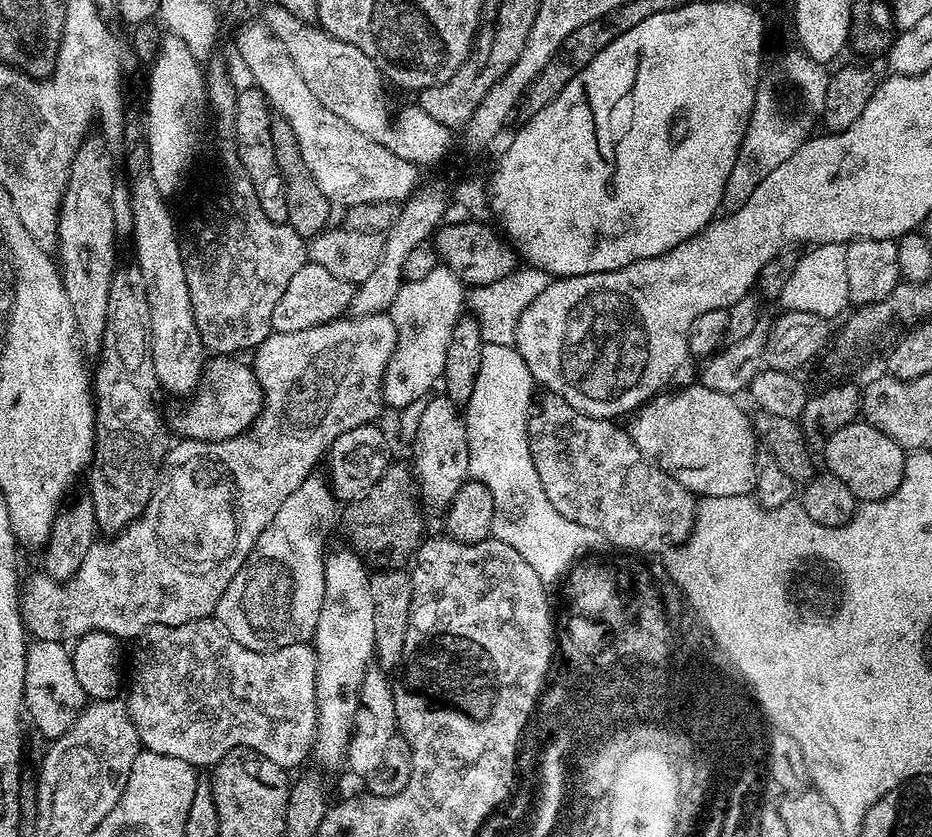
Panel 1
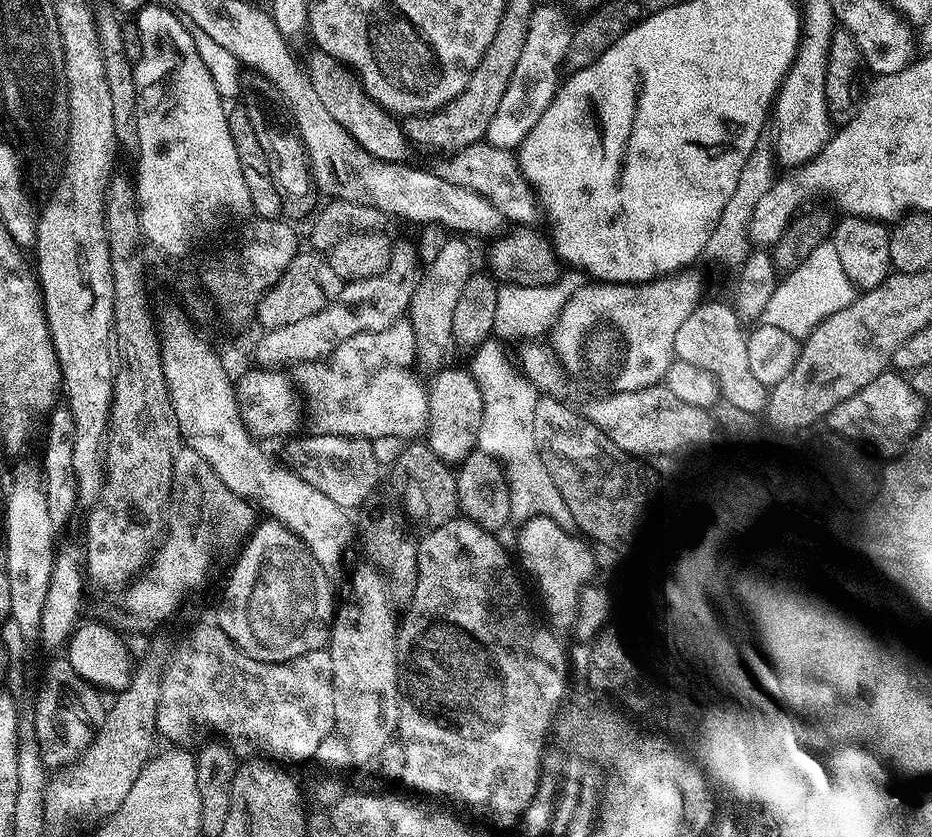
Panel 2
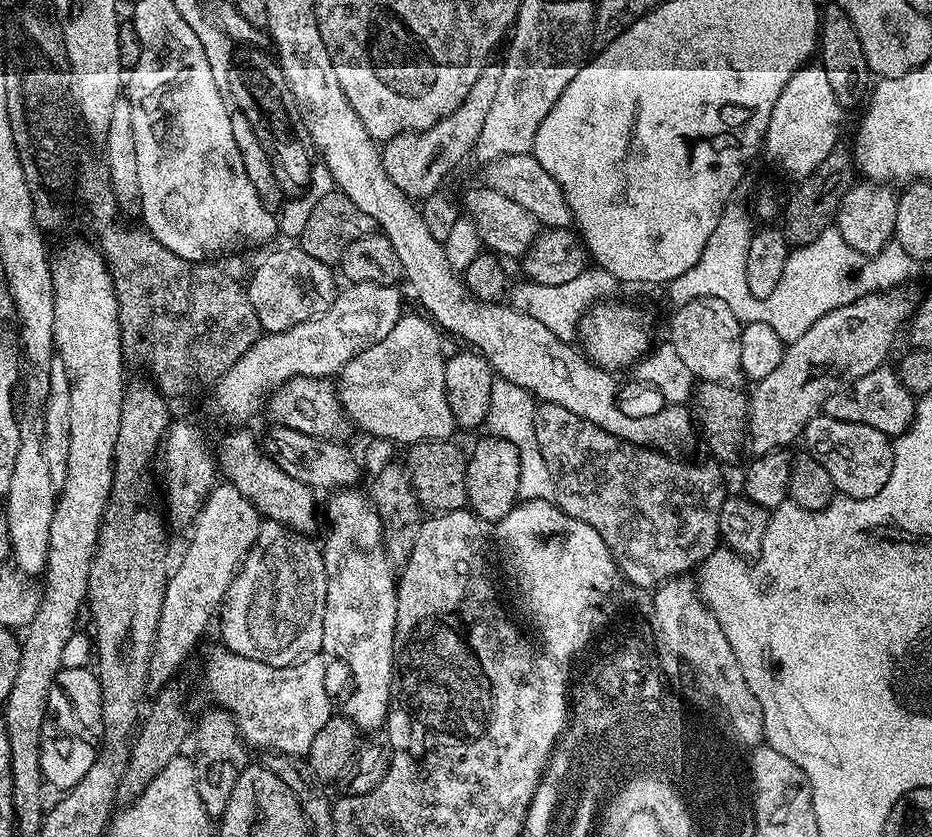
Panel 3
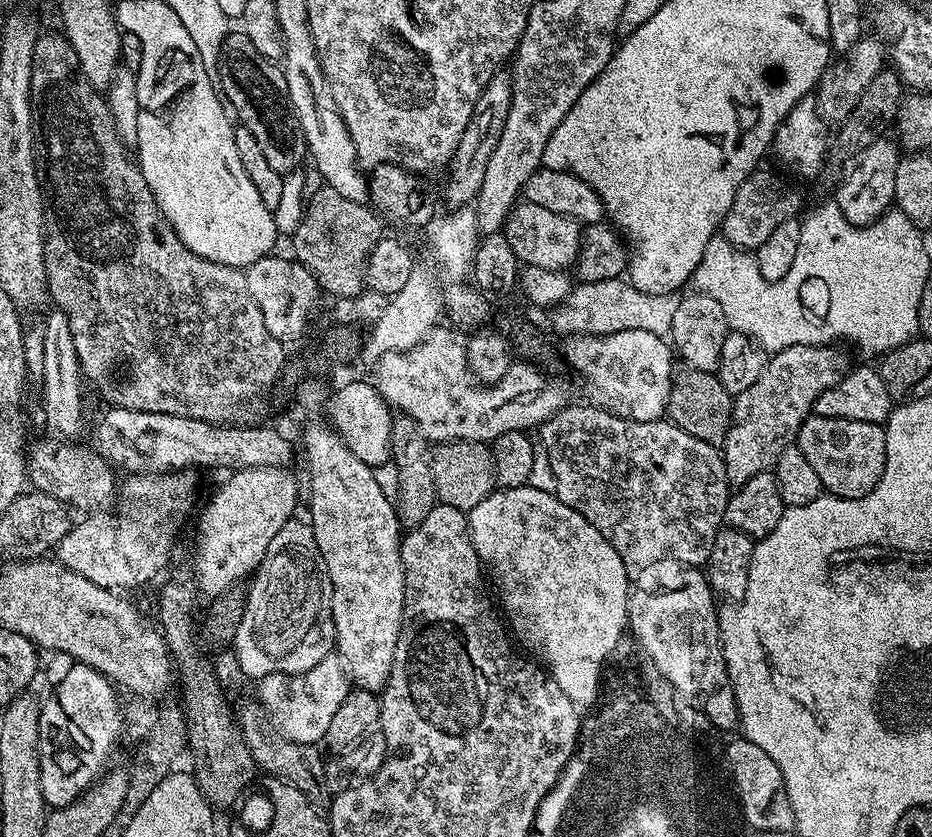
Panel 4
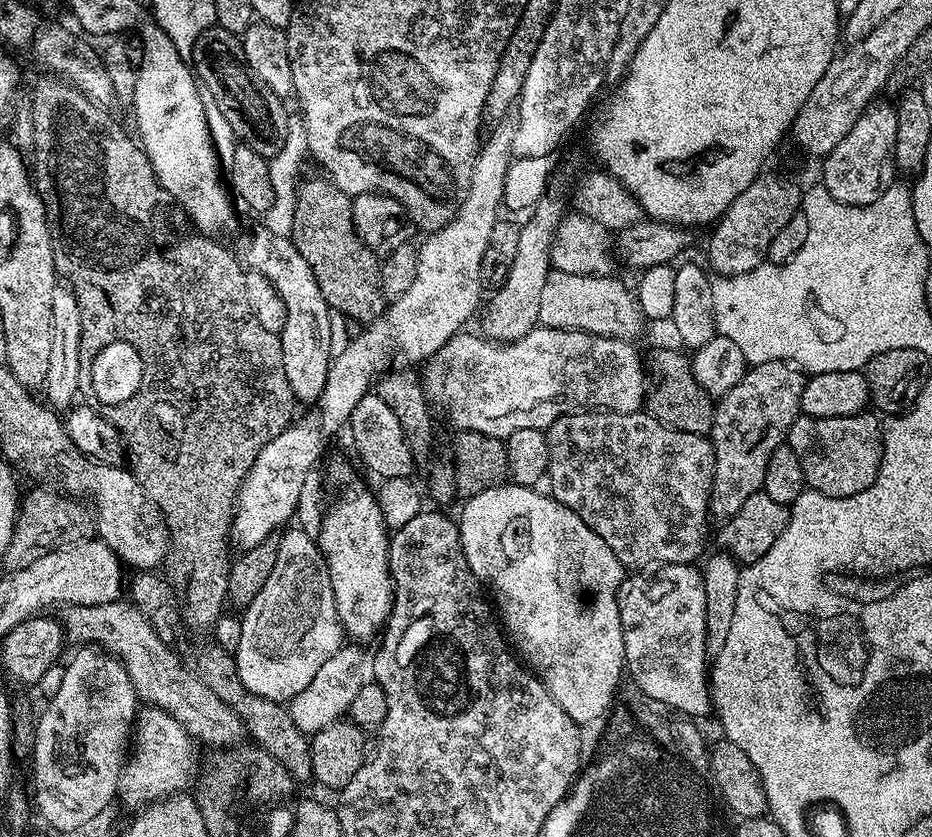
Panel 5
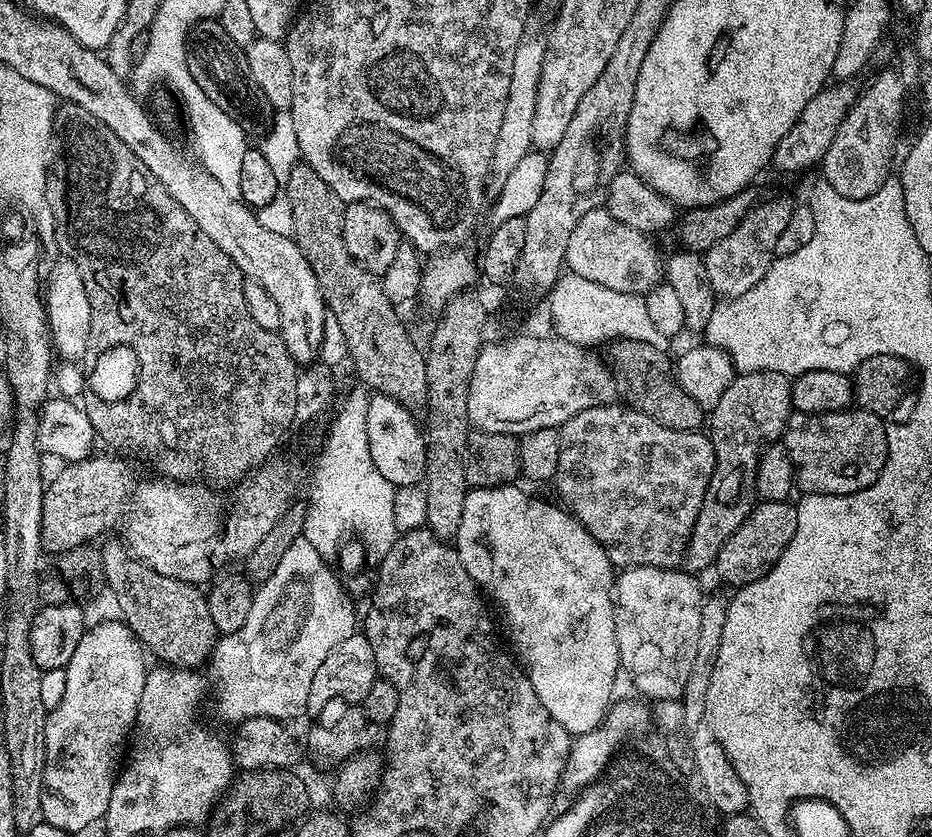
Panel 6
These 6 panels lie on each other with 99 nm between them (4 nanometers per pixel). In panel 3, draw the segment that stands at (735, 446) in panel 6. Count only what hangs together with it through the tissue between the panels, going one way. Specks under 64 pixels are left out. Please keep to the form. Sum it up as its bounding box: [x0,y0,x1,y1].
[747,290,914,457]

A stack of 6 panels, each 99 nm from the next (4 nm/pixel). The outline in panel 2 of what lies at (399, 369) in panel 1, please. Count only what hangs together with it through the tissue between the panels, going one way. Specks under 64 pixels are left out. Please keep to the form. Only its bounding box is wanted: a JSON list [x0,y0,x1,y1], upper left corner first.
[406,238,474,369]

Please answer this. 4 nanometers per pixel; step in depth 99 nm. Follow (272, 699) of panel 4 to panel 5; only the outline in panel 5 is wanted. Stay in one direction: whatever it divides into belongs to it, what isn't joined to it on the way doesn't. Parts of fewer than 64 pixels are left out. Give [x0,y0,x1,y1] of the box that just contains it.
[287,646,366,734]

